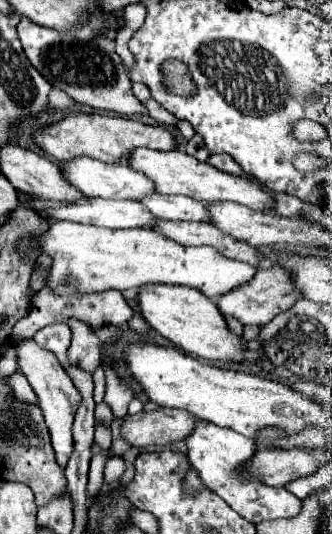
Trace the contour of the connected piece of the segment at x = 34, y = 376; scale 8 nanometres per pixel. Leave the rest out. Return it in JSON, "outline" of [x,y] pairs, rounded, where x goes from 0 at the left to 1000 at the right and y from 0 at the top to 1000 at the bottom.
{"outline":[[[72,635],[48,642],[54,654],[54,680],[60,691],[72,699],[72,706],[84,710],[84,717],[96,721],[102,736],[114,740],[114,755],[120,766],[133,773],[139,796],[151,803],[151,818],[157,818],[157,837],[169,848],[169,867],[199,878],[199,863],[211,860],[211,841],[223,841],[223,826],[217,826],[217,792],[223,792],[223,773],[235,766],[235,751],[247,751],[247,740],[235,736],[235,728],[223,725],[217,710],[205,706],[205,699],[181,687],[175,672],[163,669],[163,661],[127,654],[108,646],[102,635]]]}

